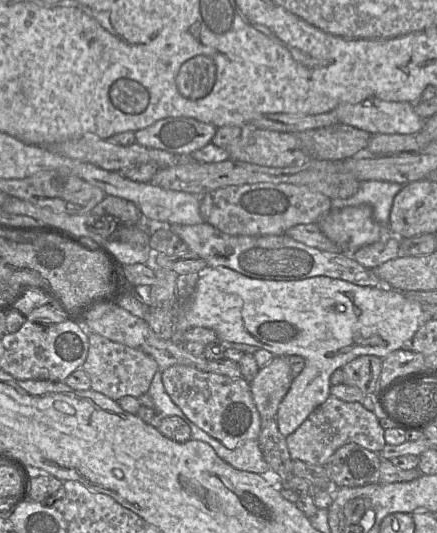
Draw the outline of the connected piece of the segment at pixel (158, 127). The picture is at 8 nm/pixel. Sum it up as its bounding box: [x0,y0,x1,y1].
[135,117,217,155]

